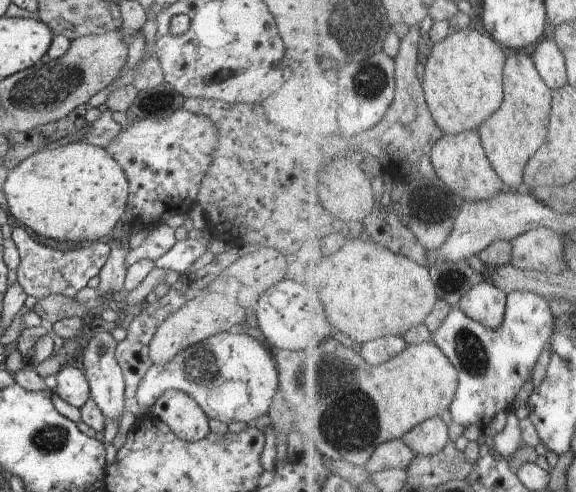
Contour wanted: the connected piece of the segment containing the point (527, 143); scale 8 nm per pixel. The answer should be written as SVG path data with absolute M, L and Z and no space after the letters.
M510 54L506 67L507 100L503 108L480 128L491 162L503 180L515 189L525 183L525 173L532 158L548 143L550 137L555 90L540 73L535 56Z

